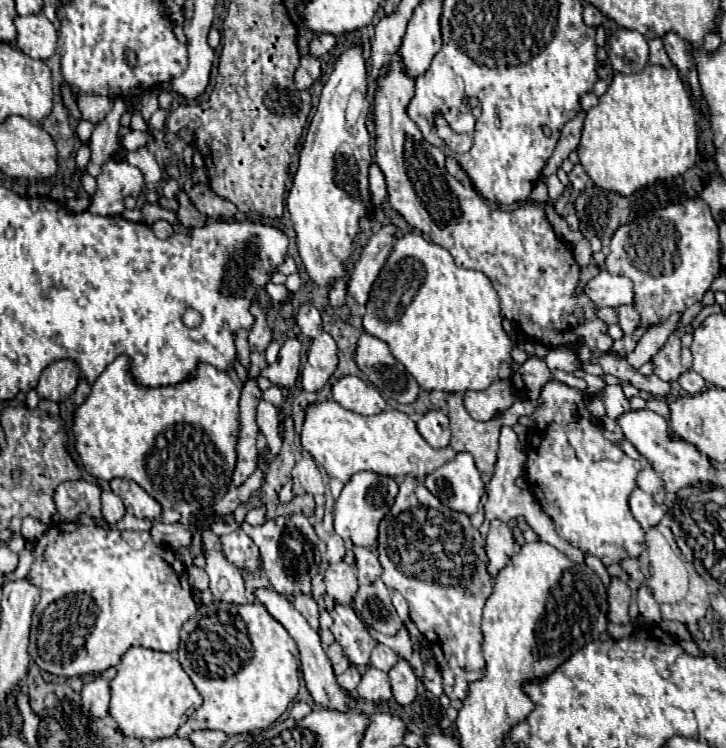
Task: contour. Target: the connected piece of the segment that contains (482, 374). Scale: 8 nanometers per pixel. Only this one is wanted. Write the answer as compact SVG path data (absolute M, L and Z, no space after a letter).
M409 232L397 238L373 284L367 300L367 312L363 316L363 328L367 334L383 340L391 348L391 354L405 364L421 390L465 392L485 390L493 382L511 376L509 364L513 340L505 334L501 320L499 294L483 272L459 268L443 246L427 242L417 232Z

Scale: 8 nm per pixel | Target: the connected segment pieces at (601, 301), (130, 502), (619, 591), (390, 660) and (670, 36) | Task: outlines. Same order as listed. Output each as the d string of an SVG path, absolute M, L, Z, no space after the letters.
M601 270L589 282L585 292L597 306L625 306L635 302L633 282L627 276L611 276L607 270Z
M115 478L109 482L111 490L121 496L125 508L129 514L135 518L149 518L149 520L159 520L161 516L161 506L151 498L137 482L125 480L125 478Z
M613 576L609 586L609 622L613 624L627 624L629 604L633 600L633 590L623 578Z
M377 644L373 654L371 654L371 664L383 672L389 672L391 666L395 666L395 662L399 660L399 654L391 648L387 648L385 644Z
M667 32L667 34L663 36L663 46L665 46L667 56L669 56L671 62L677 66L679 72L687 72L687 70L693 66L691 58L689 58L689 54L687 54L687 42L685 42L683 38L679 38L675 32Z

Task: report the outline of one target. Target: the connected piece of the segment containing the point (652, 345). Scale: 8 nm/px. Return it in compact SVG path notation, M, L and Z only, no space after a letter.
M673 314L671 318L667 318L667 322L663 322L663 324L659 324L659 326L651 326L651 328L641 336L637 348L635 348L631 354L627 354L627 362L629 362L633 368L637 368L637 370L639 370L645 362L649 362L649 360L663 348L663 344L667 342L669 334L673 334L673 330L677 328L679 320L681 320L681 314Z

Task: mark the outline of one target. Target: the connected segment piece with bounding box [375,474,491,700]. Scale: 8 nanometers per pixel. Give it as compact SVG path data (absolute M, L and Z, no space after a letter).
M405 476L399 484L395 504L379 524L379 536L375 542L379 564L383 566L383 582L387 588L397 590L409 604L411 620L419 632L429 640L429 648L437 660L443 676L445 694L451 700L467 698L467 686L483 678L483 634L481 634L481 610L491 596L491 576L487 572L487 546L485 538L471 524L467 514L459 514L449 506L443 506L419 478Z

